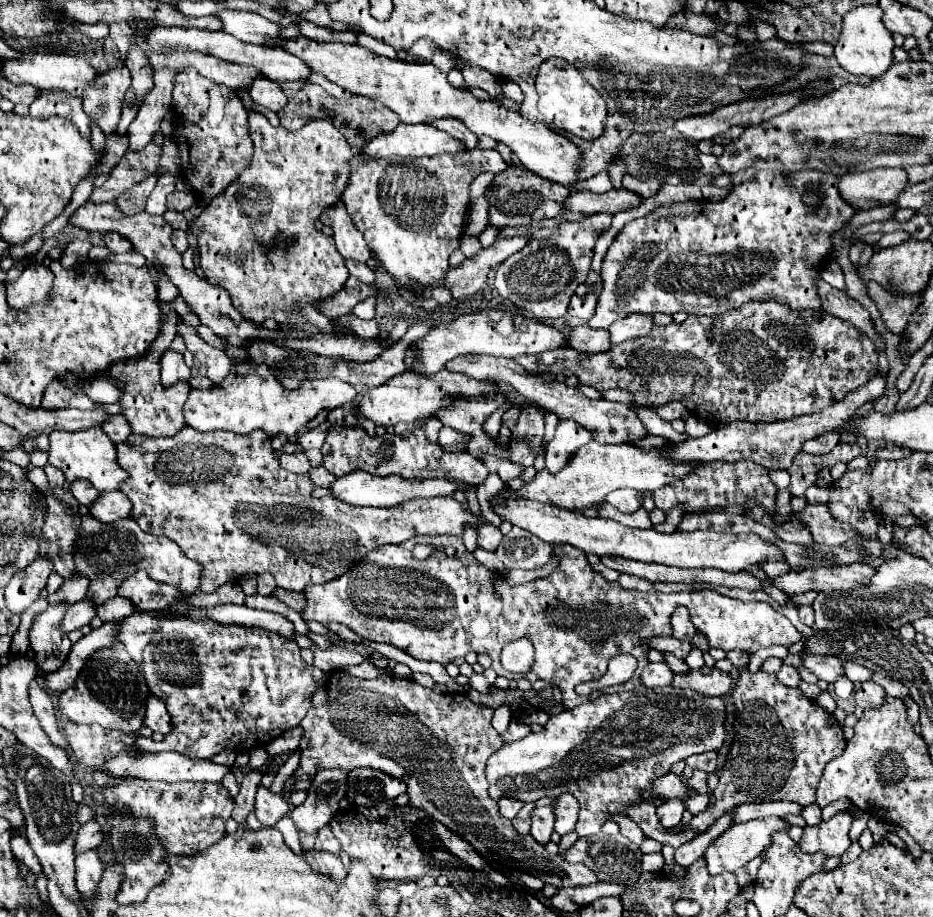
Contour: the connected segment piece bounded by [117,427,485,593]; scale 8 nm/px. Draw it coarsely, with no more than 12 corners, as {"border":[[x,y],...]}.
{"border":[[263,431],[117,445],[143,531],[201,593],[299,593],[381,545],[461,535],[455,499],[347,505]]}

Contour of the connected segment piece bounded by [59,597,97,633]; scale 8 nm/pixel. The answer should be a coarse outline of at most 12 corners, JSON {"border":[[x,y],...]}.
{"border":[[89,597],[71,605],[59,629],[71,633],[89,625],[97,613]]}

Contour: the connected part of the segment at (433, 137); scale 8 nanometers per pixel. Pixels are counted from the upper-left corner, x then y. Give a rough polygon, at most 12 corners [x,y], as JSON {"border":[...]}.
{"border":[[399,125],[361,147],[363,157],[459,153],[431,125]]}

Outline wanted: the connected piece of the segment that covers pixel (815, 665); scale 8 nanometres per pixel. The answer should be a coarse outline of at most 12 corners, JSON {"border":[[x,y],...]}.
{"border":[[803,653],[803,665],[821,681],[835,683],[845,675],[837,657]]}

